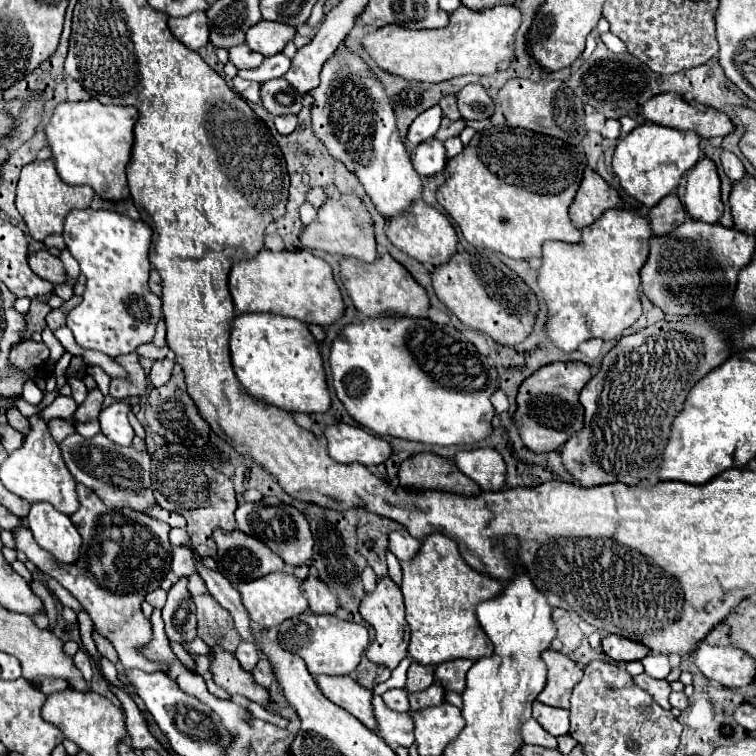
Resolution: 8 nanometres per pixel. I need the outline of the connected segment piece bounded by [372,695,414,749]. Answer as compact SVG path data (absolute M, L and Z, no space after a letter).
M380 695L374 697L372 707L380 727L378 737L382 737L392 749L400 745L410 747L414 743L414 725L410 713L396 713L394 709L388 709L388 705L384 705Z

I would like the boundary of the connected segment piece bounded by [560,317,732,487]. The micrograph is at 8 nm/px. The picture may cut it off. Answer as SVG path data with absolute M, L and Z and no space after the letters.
M702 317L686 319L686 321L658 321L638 333L622 337L604 357L600 371L584 385L580 393L580 403L584 407L584 429L574 433L564 447L560 449L562 461L566 469L572 473L574 481L582 487L596 487L604 483L626 483L638 485L640 481L648 479L654 473L654 459L656 471L660 465L660 457L664 453L664 445L668 443L672 421L684 407L688 389L696 385L706 373L716 369L724 363L732 351L724 345L724 337L708 325Z

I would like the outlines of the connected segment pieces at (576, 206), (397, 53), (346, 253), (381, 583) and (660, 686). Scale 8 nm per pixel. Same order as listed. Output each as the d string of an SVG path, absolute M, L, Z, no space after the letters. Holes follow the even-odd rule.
M586 167L580 181L580 189L576 191L576 197L568 211L572 223L582 229L584 225L592 225L606 209L620 207L624 207L624 201L620 199L618 191L608 185L596 171Z
M460 5L444 29L406 29L400 25L384 25L368 31L362 39L364 49L376 61L376 65L392 75L408 81L440 83L466 73L494 71L498 61L512 59L514 33L520 27L520 11L516 5L498 5L486 11L470 11ZM466 63L466 65L464 65Z
M342 195L340 199L328 199L320 209L316 221L308 225L302 233L300 241L308 249L320 249L340 257L356 257L366 263L376 259L376 241L374 241L374 227L372 219L364 207L364 203L356 195Z
M382 577L378 579L376 591L368 593L362 599L360 605L360 615L364 617L366 623L370 623L374 627L374 643L370 643L366 647L366 657L374 663L374 665L382 665L386 669L394 669L406 655L408 655L408 643L410 643L410 629L408 623L404 619L404 601L402 601L402 593L400 589L394 585L394 581L390 577Z
M640 673L634 677L634 683L638 687L642 687L646 693L652 695L652 699L664 707L664 709L670 709L670 703L668 703L668 695L670 695L670 683L666 679L654 679L654 677L648 677L646 673Z

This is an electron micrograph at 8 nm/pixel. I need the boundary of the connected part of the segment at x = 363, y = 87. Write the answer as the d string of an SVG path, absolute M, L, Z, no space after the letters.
M338 49L322 69L322 81L312 89L312 127L328 151L362 183L366 195L384 219L404 213L422 195L420 175L414 171L398 131L396 115L382 83L370 67L348 49Z

